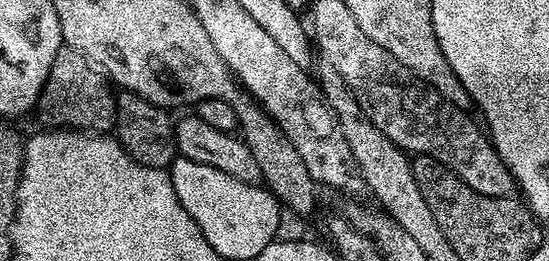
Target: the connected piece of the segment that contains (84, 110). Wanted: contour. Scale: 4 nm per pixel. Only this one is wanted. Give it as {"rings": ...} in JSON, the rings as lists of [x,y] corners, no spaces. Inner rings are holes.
{"rings":[[[62,46],[55,54],[55,62],[51,62],[51,70],[41,91],[39,112],[40,108],[43,115],[50,116],[57,123],[54,125],[101,134],[106,131],[108,124],[110,127],[114,123],[115,92],[110,81],[81,53]]]}

